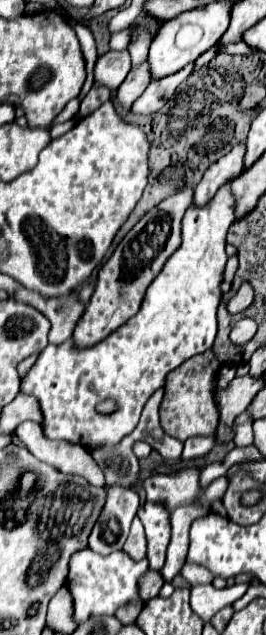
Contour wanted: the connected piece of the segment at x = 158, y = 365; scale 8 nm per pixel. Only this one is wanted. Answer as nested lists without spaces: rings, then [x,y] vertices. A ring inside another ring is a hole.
[[[229,183],[225,187],[219,189],[219,193],[205,205],[205,207],[189,207],[185,217],[183,217],[183,227],[181,227],[181,245],[179,249],[167,259],[165,267],[161,269],[161,273],[155,277],[155,281],[149,285],[147,293],[145,293],[145,299],[143,299],[143,305],[139,309],[139,313],[135,317],[131,317],[125,325],[121,325],[115,333],[111,333],[107,339],[103,339],[101,343],[85,349],[85,351],[75,351],[73,349],[73,341],[65,341],[61,345],[49,345],[35,361],[35,365],[29,369],[29,373],[21,379],[21,393],[25,395],[33,395],[39,405],[41,405],[41,413],[43,413],[43,431],[45,431],[45,437],[47,439],[61,439],[61,441],[69,441],[69,443],[75,443],[75,445],[85,445],[85,447],[97,447],[97,445],[117,445],[121,441],[123,435],[131,433],[139,421],[139,413],[145,405],[145,401],[165,385],[165,375],[169,371],[173,371],[175,367],[179,367],[185,359],[197,355],[197,353],[203,353],[207,349],[211,349],[213,341],[215,341],[215,335],[217,335],[217,307],[219,307],[219,301],[221,301],[221,279],[223,279],[223,267],[225,267],[225,261],[227,261],[227,253],[225,253],[225,235],[227,235],[227,229],[229,225],[235,221],[235,215],[233,215],[233,197],[229,193]],[[101,401],[113,401],[117,403],[117,409],[113,413],[99,413],[97,411],[97,405]]]

